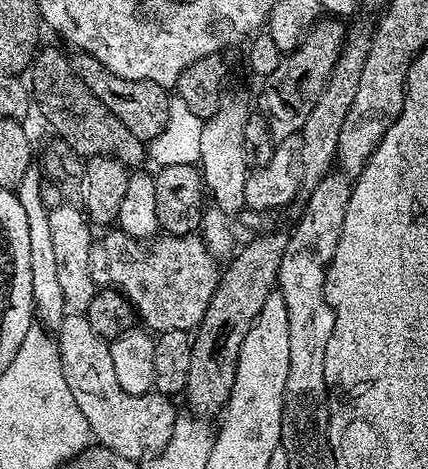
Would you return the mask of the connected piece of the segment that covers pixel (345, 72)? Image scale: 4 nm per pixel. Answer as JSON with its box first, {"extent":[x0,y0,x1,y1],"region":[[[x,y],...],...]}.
{"extent":[300,23,373,193],"region":[[[356,23],[346,31],[344,48],[340,51],[338,61],[322,89],[322,97],[314,105],[310,117],[306,117],[306,125],[300,130],[302,145],[302,181],[300,191],[307,193],[333,170],[338,149],[338,133],[342,129],[342,121],[346,121],[346,113],[350,113],[350,105],[354,101],[354,93],[358,93],[358,77],[362,77],[362,65],[366,65],[366,53],[370,53],[373,24]]]}

